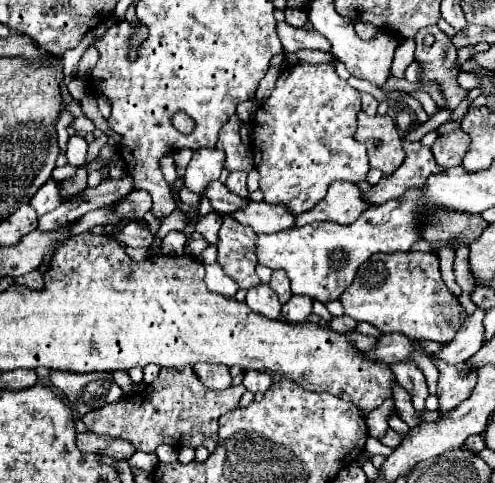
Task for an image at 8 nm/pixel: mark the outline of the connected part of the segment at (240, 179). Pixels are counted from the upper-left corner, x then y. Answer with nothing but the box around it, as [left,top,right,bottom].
[226,172,248,198]

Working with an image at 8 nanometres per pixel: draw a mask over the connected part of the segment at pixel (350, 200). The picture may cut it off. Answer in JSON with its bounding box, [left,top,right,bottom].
[296,182,368,226]

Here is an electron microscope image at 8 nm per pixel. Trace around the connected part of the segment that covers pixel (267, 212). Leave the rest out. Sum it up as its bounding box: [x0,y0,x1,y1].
[228,202,294,234]

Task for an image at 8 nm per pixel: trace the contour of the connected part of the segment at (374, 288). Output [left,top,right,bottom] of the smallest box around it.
[340,252,466,344]

